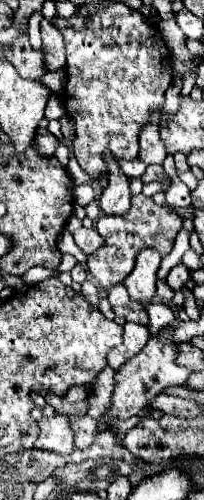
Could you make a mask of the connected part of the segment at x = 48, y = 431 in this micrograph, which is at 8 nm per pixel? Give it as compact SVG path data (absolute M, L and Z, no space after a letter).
M56 414L54 418L42 418L38 422L40 436L36 440L36 448L40 450L52 450L56 454L72 454L74 450L74 434L68 426L68 420L62 414Z

